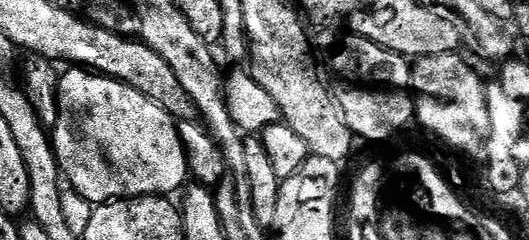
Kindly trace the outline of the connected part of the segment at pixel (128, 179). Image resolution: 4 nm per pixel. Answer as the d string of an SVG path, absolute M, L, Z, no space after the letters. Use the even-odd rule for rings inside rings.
M76 66L64 77L59 77L54 127L56 129L51 129L50 139L52 150L56 153L56 167L63 179L64 176L68 179L67 187L93 206L138 196L167 197L172 194L168 192L179 193L185 187L184 179L189 179L188 159L174 117L162 110L158 102L146 98L146 94L138 94L138 90L110 76Z

